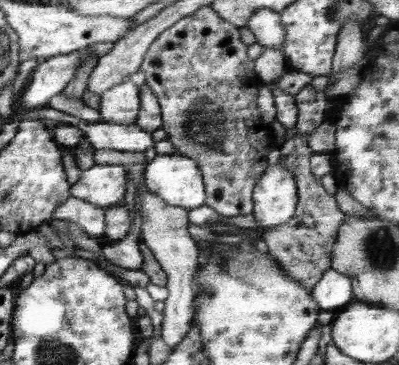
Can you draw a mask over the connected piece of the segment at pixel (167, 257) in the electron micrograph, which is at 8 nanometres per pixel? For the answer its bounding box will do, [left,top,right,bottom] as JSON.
[130,164,198,349]

